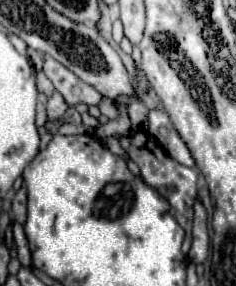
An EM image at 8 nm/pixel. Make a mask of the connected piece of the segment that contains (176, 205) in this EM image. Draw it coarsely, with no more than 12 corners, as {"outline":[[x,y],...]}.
{"outline":[[145,132],[131,134],[127,154],[143,180],[171,204],[187,230],[191,216],[197,172],[175,162]]}

